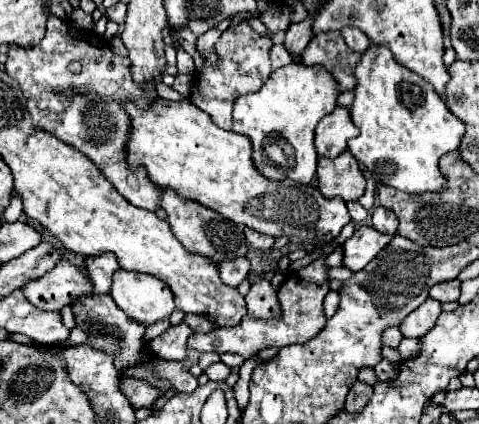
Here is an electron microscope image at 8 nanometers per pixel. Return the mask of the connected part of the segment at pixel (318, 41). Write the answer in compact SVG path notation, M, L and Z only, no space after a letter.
M326 31L320 35L314 35L310 45L302 53L304 65L326 65L330 73L334 73L338 81L338 89L354 89L356 75L354 67L358 65L360 55L352 51L340 31Z

